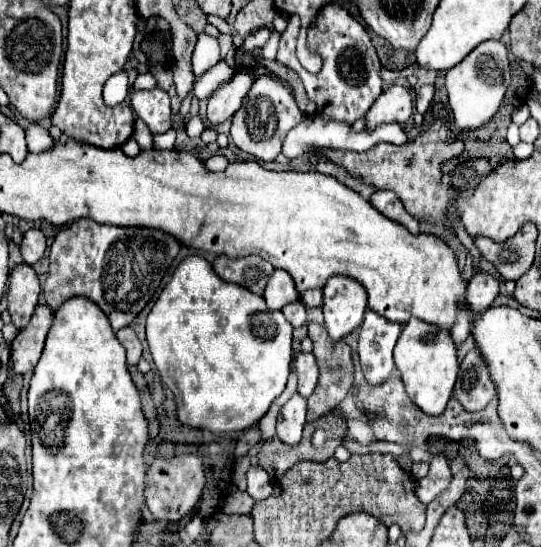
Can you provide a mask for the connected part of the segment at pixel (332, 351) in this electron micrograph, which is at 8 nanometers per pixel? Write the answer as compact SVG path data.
M308 323L308 337L312 339L314 343L314 357L316 357L316 363L318 363L318 369L320 369L320 377L318 377L318 385L316 385L316 391L308 397L308 423L320 419L322 415L334 411L340 401L346 397L350 385L352 385L352 371L354 371L354 365L352 365L352 355L350 355L350 347L344 343L344 341L332 341L324 329L324 325L320 323Z

